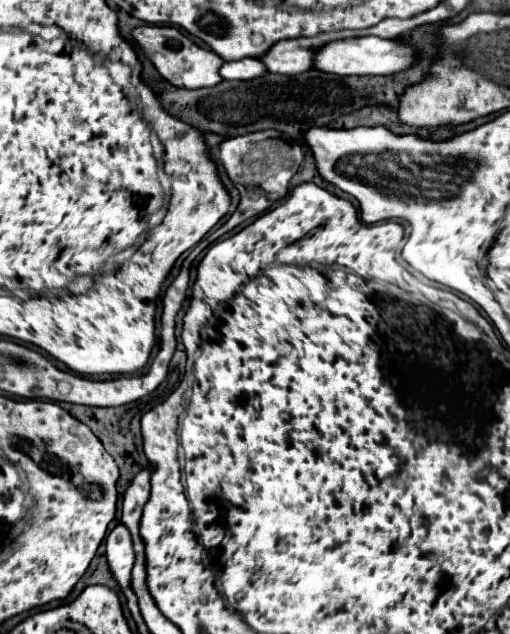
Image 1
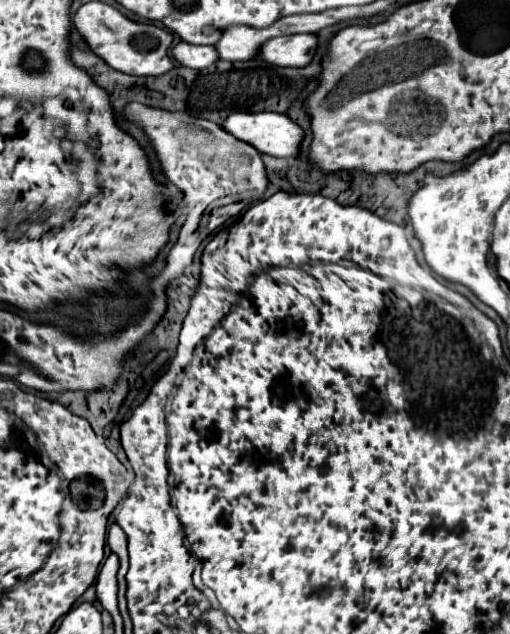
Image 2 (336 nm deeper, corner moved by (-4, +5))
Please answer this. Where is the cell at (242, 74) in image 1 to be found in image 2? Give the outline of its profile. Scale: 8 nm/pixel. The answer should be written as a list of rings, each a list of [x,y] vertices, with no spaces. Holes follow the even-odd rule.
[[[179,42],[173,48],[173,56],[183,66],[189,66],[195,70],[203,70],[219,60],[219,54],[213,46],[195,46],[195,44],[187,44],[187,42]]]

